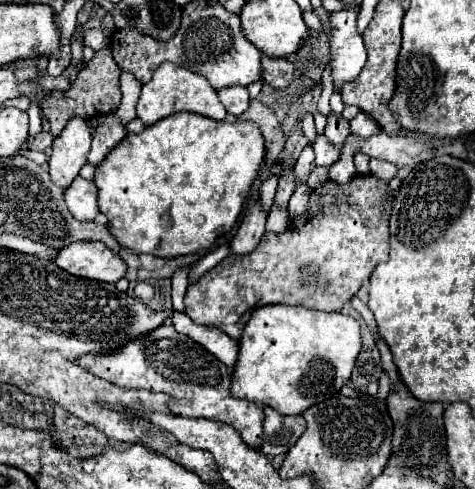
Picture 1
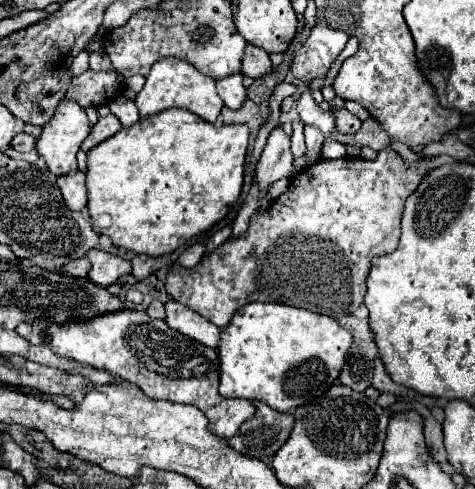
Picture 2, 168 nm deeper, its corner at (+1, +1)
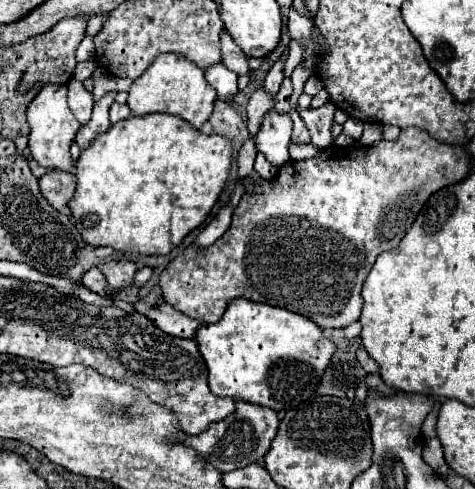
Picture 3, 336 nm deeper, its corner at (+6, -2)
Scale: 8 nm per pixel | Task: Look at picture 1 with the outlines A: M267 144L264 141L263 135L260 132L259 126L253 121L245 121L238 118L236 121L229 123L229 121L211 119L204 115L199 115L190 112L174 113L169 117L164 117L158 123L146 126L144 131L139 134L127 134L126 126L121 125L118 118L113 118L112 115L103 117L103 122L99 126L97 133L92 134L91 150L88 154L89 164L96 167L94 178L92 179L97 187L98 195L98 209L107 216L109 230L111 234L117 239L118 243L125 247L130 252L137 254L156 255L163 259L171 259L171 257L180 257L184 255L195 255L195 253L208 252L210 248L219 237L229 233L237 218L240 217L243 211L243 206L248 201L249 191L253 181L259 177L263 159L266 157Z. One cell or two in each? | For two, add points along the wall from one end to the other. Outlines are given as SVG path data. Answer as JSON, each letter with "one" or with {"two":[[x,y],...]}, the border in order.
{"A":{"two":[[127,134],[112,151],[96,168]]}}

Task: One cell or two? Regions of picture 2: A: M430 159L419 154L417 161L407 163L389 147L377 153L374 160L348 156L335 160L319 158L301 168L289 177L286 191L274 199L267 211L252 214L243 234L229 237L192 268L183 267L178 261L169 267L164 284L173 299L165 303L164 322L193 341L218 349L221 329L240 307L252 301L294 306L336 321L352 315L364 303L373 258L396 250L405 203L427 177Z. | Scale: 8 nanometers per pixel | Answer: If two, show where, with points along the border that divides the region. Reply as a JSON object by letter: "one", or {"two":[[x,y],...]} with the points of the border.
{"A":{"two":[[172,299],[180,301],[199,315],[203,315],[220,329]]}}

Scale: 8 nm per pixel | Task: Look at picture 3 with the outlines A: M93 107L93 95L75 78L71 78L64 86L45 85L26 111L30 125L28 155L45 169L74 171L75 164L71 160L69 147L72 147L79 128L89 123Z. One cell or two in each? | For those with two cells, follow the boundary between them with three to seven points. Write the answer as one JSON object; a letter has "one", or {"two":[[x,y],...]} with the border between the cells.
{"A":{"two":[[67,84],[67,104],[81,126]]}}

